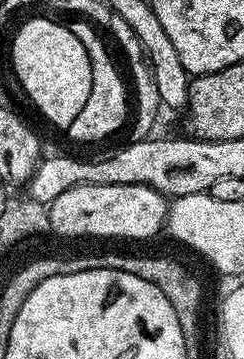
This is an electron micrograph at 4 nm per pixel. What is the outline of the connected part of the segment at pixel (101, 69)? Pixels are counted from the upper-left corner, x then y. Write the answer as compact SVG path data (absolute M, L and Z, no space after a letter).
M75 19L69 21L68 27L72 34L76 34L76 38L80 38L80 42L84 42L84 50L88 50L88 62L92 66L92 90L88 94L88 102L84 102L84 110L80 110L80 114L76 114L76 122L70 124L68 135L74 140L106 140L113 132L121 130L122 123L127 123L128 84L126 80L122 81L122 76L98 33L101 31L88 19Z

